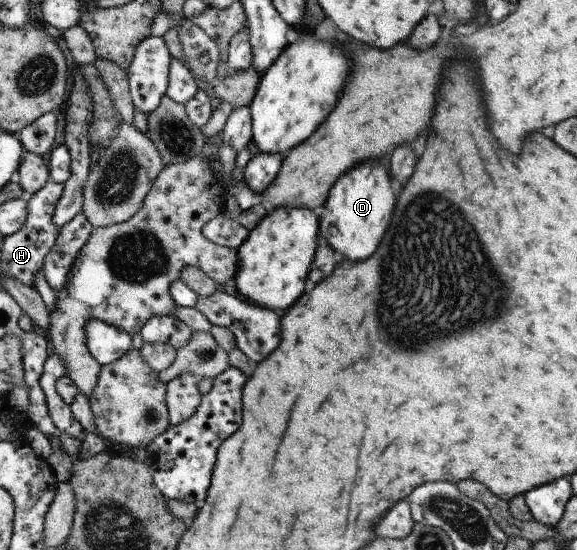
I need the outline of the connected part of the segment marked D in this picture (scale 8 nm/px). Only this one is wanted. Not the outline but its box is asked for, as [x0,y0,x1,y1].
[318,161,395,261]

